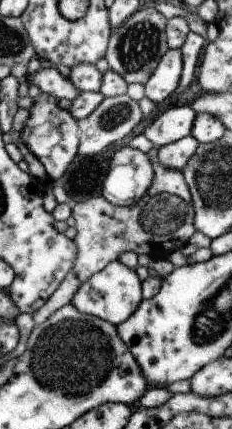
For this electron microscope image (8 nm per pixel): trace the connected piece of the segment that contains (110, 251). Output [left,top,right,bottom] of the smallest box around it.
[31,145,195,324]

